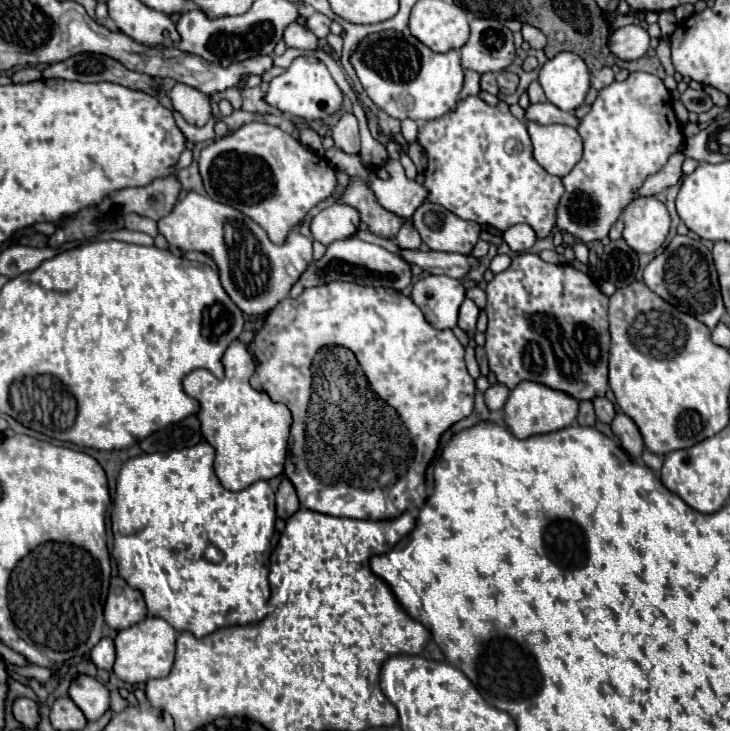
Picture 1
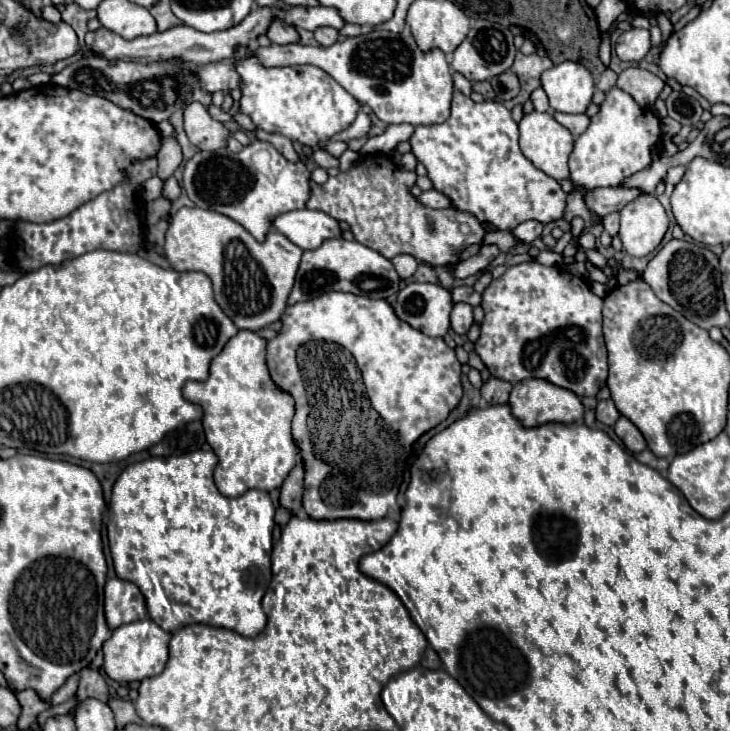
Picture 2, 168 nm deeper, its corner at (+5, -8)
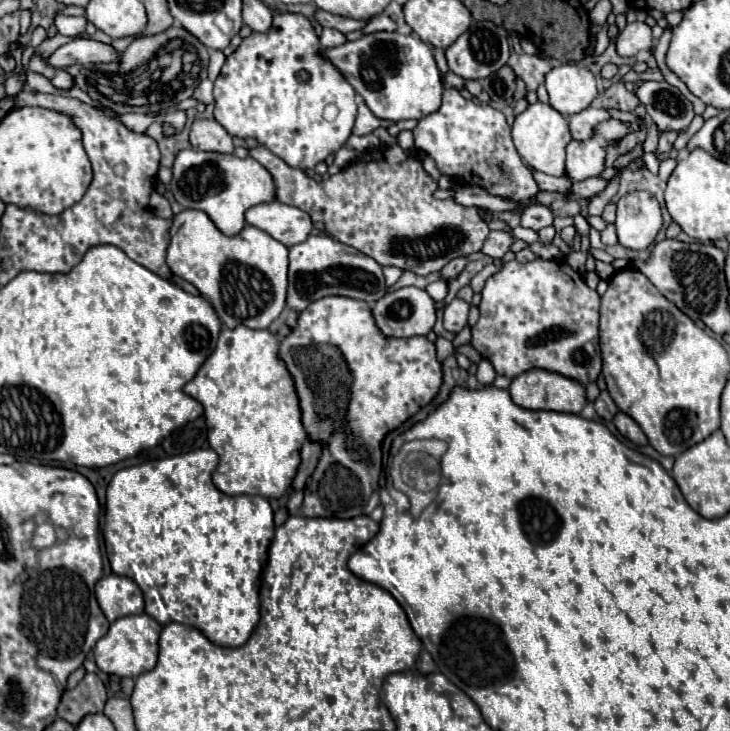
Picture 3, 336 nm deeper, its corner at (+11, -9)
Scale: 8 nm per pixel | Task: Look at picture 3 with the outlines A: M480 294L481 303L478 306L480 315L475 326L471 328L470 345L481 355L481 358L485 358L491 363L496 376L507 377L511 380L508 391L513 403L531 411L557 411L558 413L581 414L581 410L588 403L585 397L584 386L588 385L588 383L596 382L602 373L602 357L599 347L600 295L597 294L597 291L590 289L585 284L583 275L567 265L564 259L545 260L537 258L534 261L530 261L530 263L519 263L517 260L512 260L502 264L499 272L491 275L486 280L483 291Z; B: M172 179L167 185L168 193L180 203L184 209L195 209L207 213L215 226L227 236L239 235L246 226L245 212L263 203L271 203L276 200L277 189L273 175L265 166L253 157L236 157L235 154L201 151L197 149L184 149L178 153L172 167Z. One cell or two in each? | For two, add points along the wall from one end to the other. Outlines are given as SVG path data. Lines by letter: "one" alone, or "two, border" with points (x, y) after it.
A: two, border (511, 380), (521, 372), (537, 367), (557, 372), (584, 385)
B: one

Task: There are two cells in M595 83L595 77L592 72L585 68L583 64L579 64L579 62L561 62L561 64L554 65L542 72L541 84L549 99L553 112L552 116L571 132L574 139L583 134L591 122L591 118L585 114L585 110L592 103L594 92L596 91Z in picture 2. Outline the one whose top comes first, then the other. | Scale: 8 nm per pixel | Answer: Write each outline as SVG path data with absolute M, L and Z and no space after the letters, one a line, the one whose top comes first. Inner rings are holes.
M565 61L544 70L541 76L552 112L583 114L596 91L595 77L579 62Z
M554 111L552 113L553 118L560 122L563 127L567 128L574 139L578 138L580 134L583 134L589 127L591 118L587 114L567 114Z

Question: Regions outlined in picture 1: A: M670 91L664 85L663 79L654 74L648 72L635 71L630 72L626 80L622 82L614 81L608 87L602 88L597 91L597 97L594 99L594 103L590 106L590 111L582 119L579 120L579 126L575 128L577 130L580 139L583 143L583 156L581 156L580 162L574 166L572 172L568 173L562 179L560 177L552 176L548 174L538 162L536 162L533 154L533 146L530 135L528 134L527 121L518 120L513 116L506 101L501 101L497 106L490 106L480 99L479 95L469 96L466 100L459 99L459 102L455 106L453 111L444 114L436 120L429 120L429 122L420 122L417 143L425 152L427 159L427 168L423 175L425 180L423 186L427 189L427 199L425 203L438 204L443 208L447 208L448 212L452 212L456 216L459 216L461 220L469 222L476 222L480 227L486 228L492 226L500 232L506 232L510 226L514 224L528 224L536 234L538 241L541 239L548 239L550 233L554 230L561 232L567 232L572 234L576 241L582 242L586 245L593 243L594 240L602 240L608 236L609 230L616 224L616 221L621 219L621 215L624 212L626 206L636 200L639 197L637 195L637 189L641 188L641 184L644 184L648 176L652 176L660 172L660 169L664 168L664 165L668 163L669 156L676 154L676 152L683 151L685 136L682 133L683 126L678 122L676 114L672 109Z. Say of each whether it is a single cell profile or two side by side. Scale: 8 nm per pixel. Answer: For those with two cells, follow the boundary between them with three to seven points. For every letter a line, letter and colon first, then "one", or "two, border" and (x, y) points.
A: two, border (562, 179), (563, 192), (554, 208), (555, 229)

